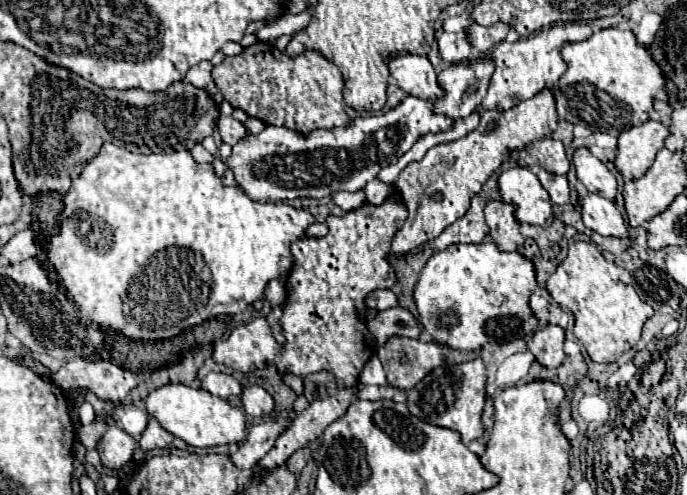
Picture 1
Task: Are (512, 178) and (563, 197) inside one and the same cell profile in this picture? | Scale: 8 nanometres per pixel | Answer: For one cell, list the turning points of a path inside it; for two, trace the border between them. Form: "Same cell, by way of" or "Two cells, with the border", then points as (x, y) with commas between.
Two cells, with the border (532, 168), (539, 181), (541, 181), (541, 185), (549, 193), (551, 201), (556, 208)

